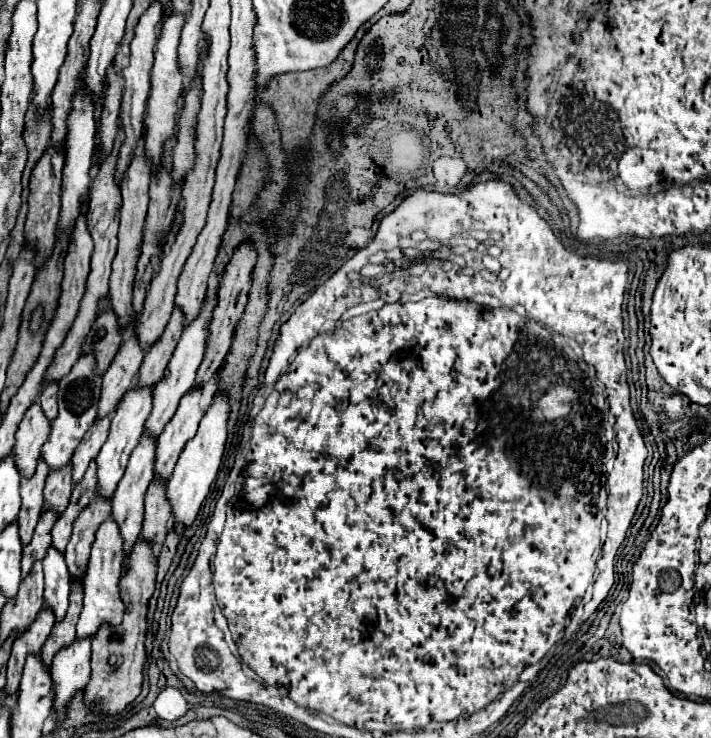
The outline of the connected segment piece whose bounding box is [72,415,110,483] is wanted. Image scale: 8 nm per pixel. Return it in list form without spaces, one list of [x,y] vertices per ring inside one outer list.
[[[110,415],[94,421],[94,425],[88,429],[88,433],[82,437],[80,445],[76,447],[76,451],[72,455],[72,463],[74,463],[72,477],[74,477],[74,483],[78,483],[84,477],[84,471],[88,469],[88,463],[92,459],[96,459],[100,447],[104,445],[106,435],[108,435],[108,421],[110,421]]]

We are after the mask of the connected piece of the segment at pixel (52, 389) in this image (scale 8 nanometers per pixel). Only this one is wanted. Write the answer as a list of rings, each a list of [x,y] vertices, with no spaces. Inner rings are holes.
[[[56,381],[46,383],[46,387],[42,389],[42,395],[40,395],[38,401],[40,401],[40,405],[42,405],[42,409],[44,409],[48,419],[54,419],[58,415],[56,399],[58,399],[58,383]]]

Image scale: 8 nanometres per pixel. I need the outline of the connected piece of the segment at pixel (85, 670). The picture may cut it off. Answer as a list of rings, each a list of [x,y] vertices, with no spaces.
[[[76,637],[72,645],[66,645],[66,649],[60,649],[60,653],[56,653],[52,661],[52,679],[56,687],[54,709],[62,711],[72,699],[72,695],[86,687],[90,677],[90,645],[90,637]]]

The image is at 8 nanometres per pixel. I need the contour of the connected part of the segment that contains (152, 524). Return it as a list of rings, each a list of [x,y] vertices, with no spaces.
[[[152,481],[150,489],[148,489],[148,493],[146,493],[146,503],[144,503],[146,515],[144,515],[142,537],[148,539],[148,541],[152,541],[156,549],[162,547],[164,537],[166,537],[166,531],[168,531],[168,523],[170,523],[170,519],[172,519],[172,511],[168,509],[168,497],[164,497],[164,493],[166,493],[166,489],[168,489],[166,483],[168,483],[168,481]]]

